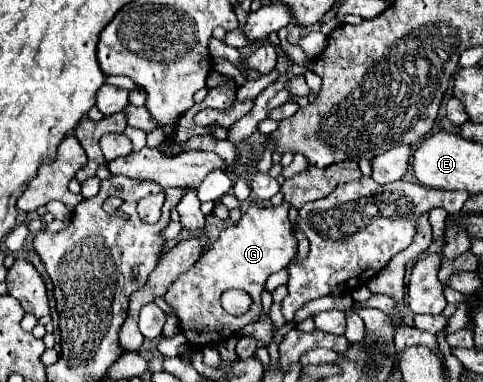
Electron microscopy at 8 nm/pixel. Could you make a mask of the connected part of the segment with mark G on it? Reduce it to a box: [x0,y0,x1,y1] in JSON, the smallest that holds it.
[165,201,297,345]

